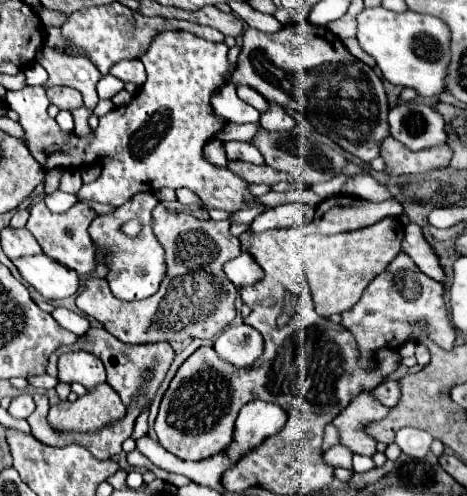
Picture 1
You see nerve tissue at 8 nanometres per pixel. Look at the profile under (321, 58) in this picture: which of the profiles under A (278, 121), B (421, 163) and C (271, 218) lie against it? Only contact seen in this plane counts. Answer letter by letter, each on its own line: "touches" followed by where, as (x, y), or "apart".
A: touches (278, 104)
B: touches (381, 144)
C: apart

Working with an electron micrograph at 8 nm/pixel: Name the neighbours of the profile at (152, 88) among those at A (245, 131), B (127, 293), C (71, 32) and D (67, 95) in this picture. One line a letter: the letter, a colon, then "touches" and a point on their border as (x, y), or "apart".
A: touches (222, 129)
B: touches (134, 195)
C: touches (182, 30)
D: touches (47, 96)

